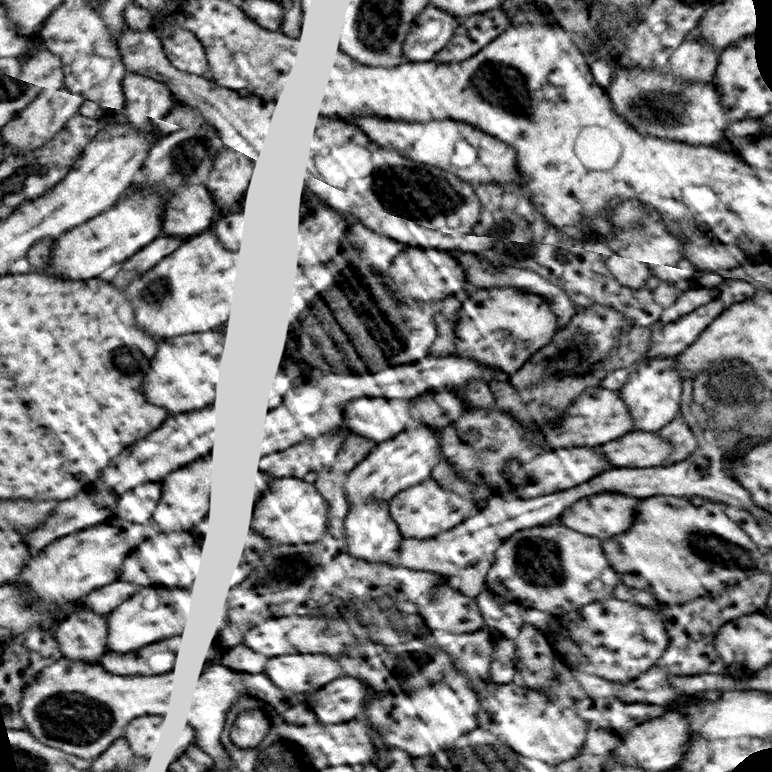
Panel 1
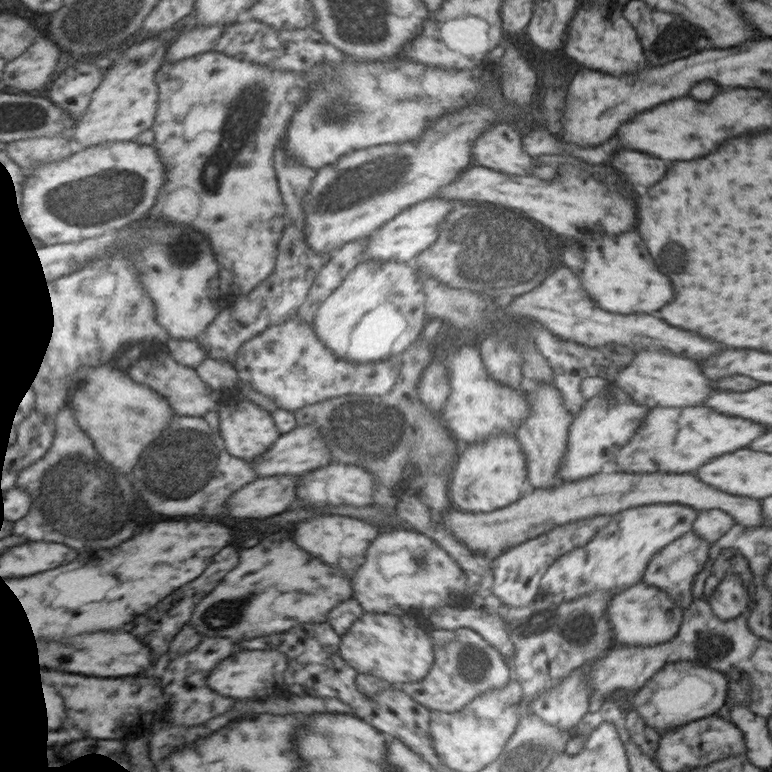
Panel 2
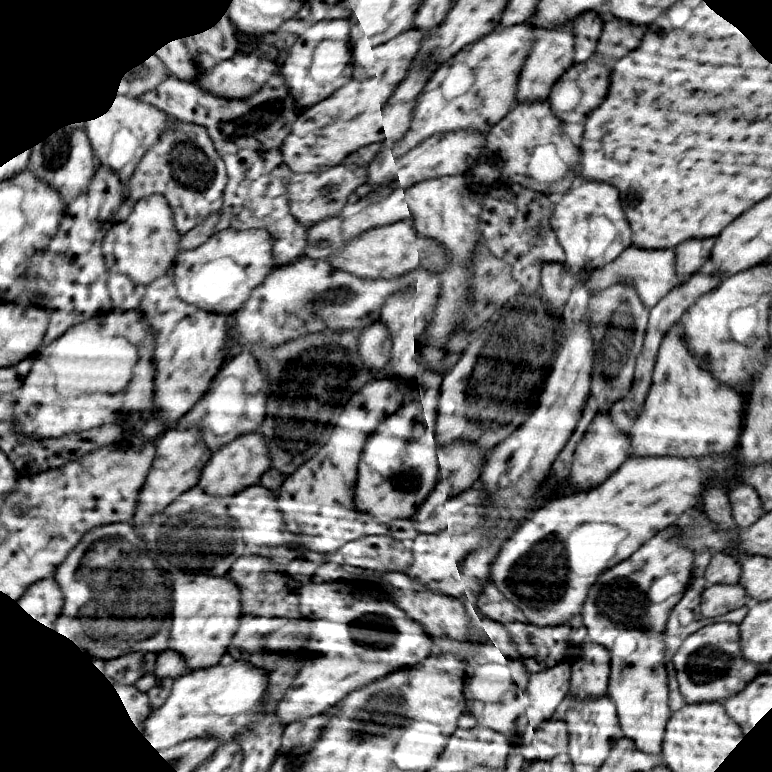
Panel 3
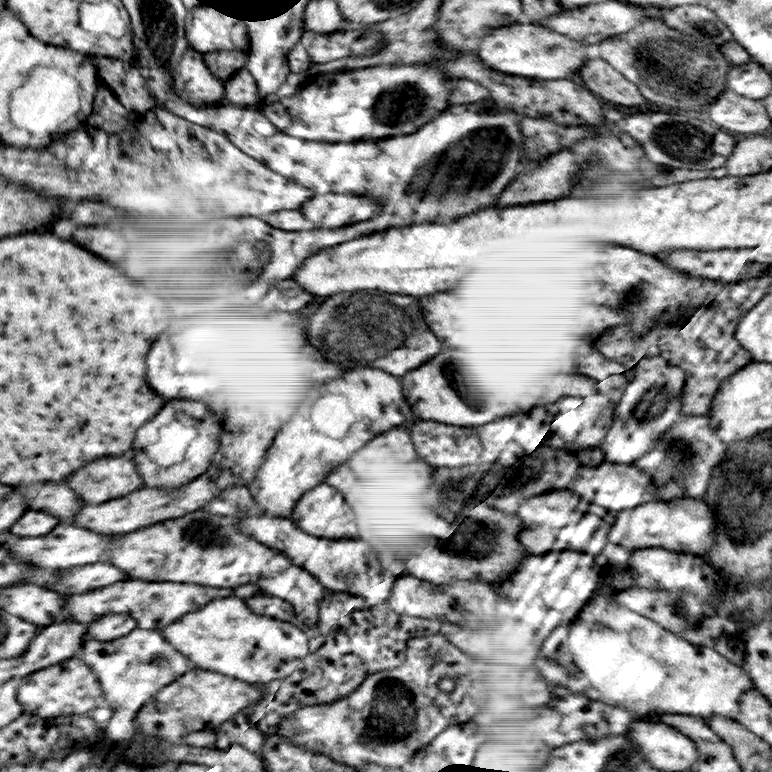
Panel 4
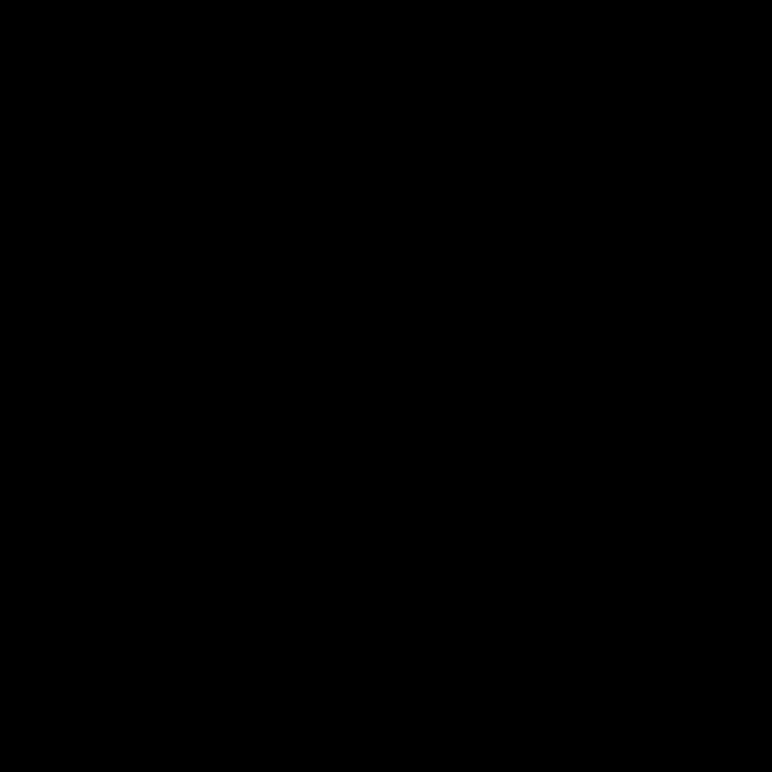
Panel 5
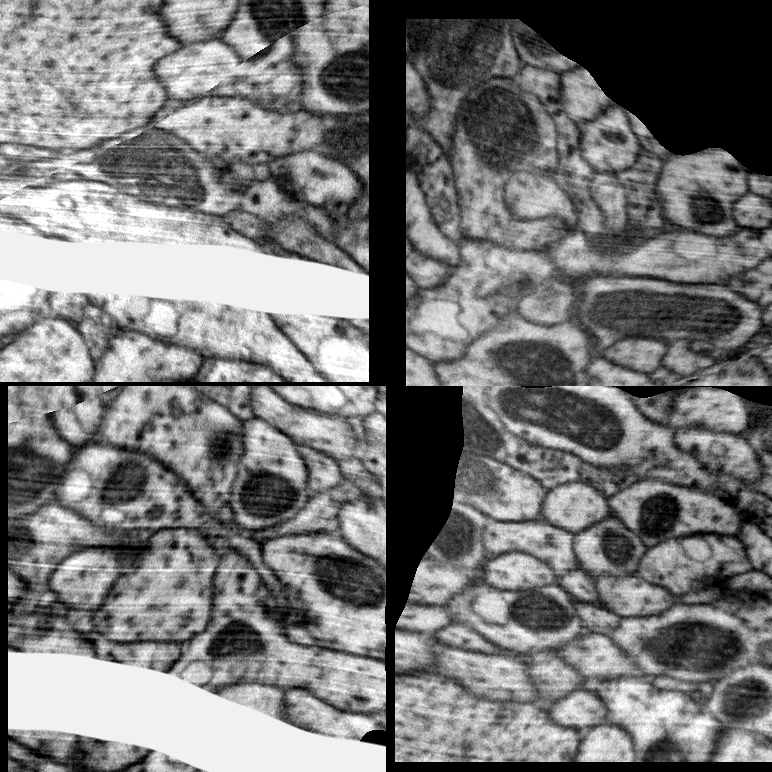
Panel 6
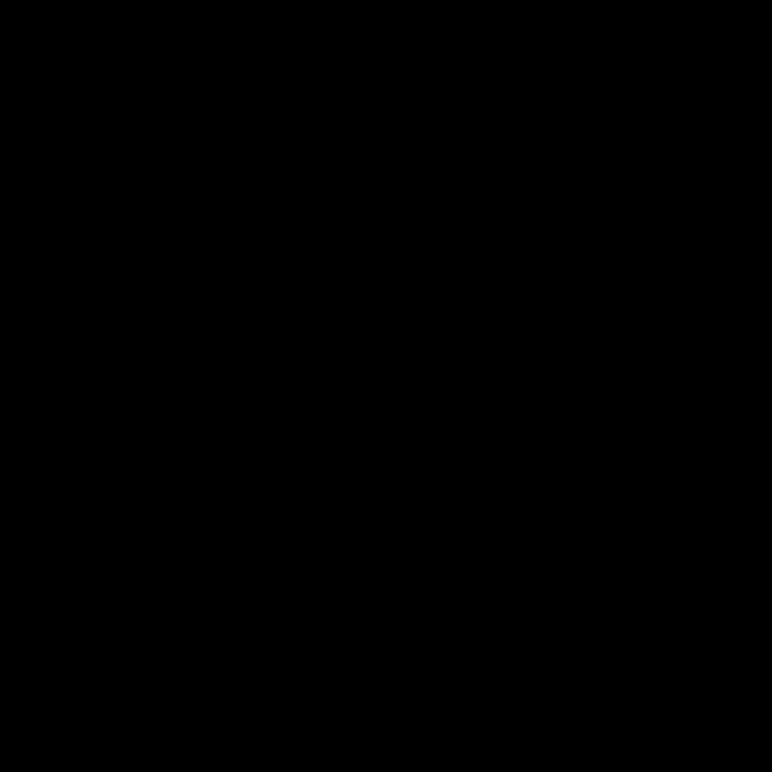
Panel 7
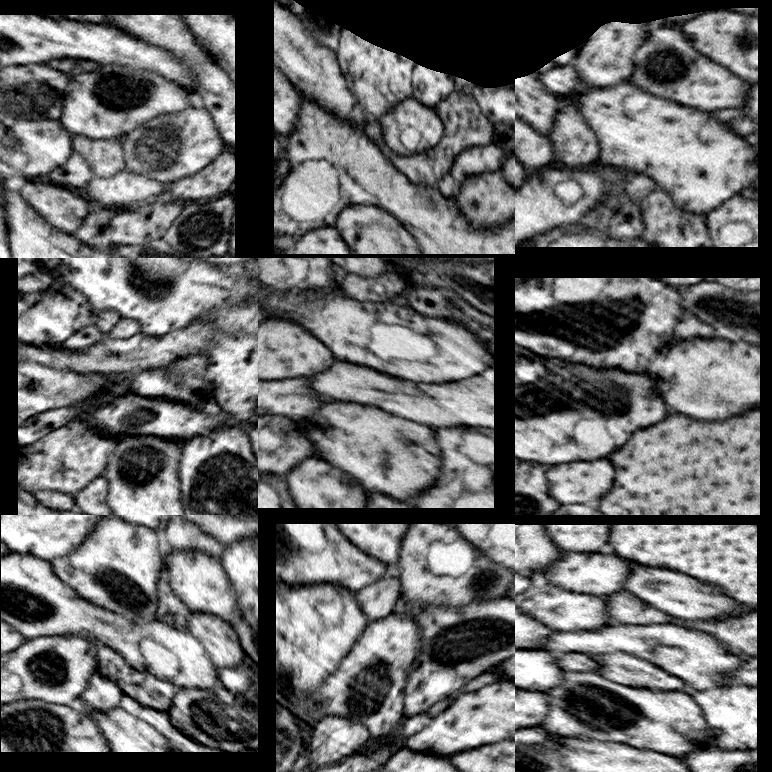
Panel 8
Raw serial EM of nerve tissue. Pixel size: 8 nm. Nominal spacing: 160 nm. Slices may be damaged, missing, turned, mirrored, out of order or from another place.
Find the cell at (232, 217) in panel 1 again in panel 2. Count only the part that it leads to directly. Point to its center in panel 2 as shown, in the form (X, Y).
(500, 150)

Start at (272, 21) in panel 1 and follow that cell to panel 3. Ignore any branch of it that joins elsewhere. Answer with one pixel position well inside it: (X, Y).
(722, 570)

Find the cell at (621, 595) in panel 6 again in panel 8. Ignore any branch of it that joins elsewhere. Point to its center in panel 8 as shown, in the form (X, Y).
(526, 670)

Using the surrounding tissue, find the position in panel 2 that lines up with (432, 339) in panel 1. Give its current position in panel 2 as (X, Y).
(446, 284)

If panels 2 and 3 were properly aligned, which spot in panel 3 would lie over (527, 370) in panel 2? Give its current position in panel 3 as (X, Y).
(465, 230)

